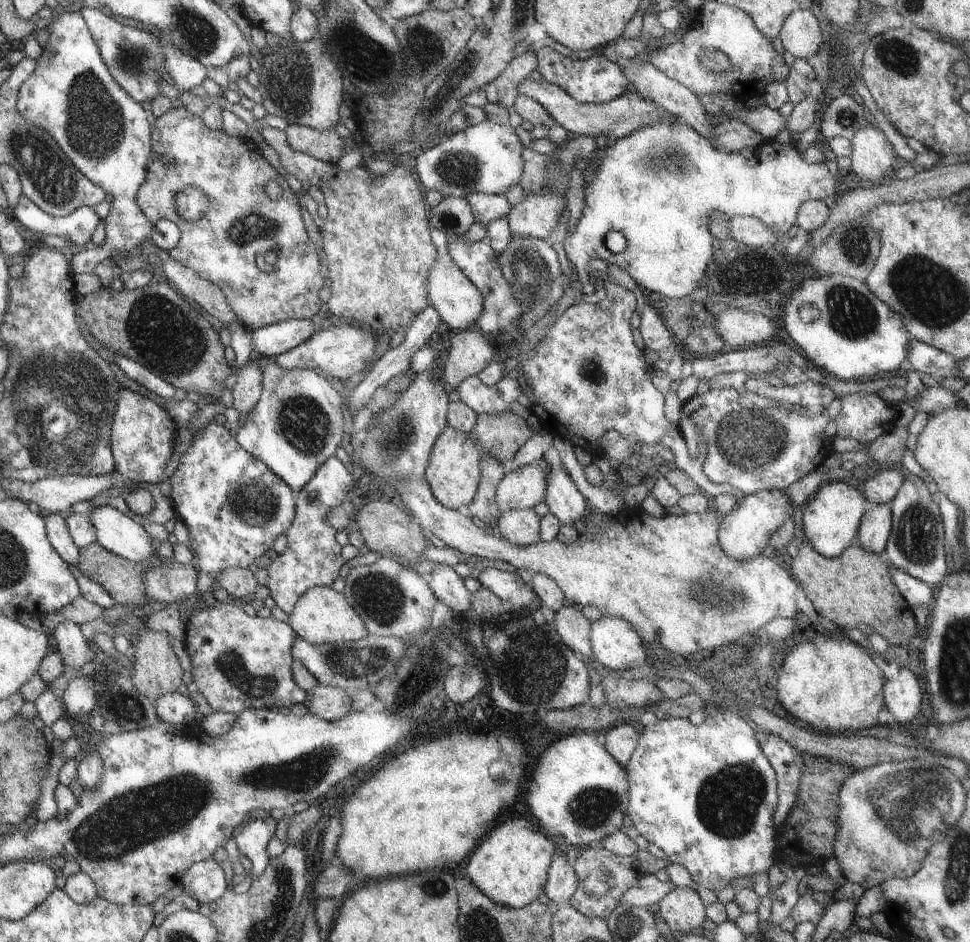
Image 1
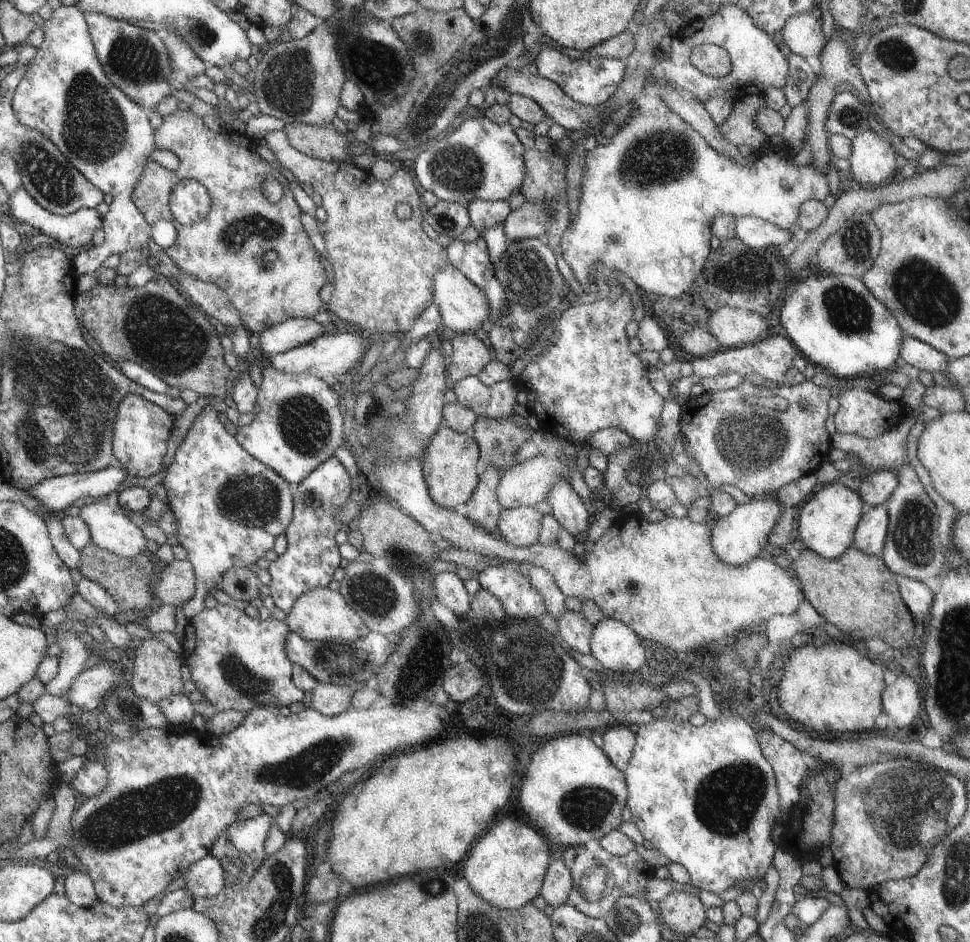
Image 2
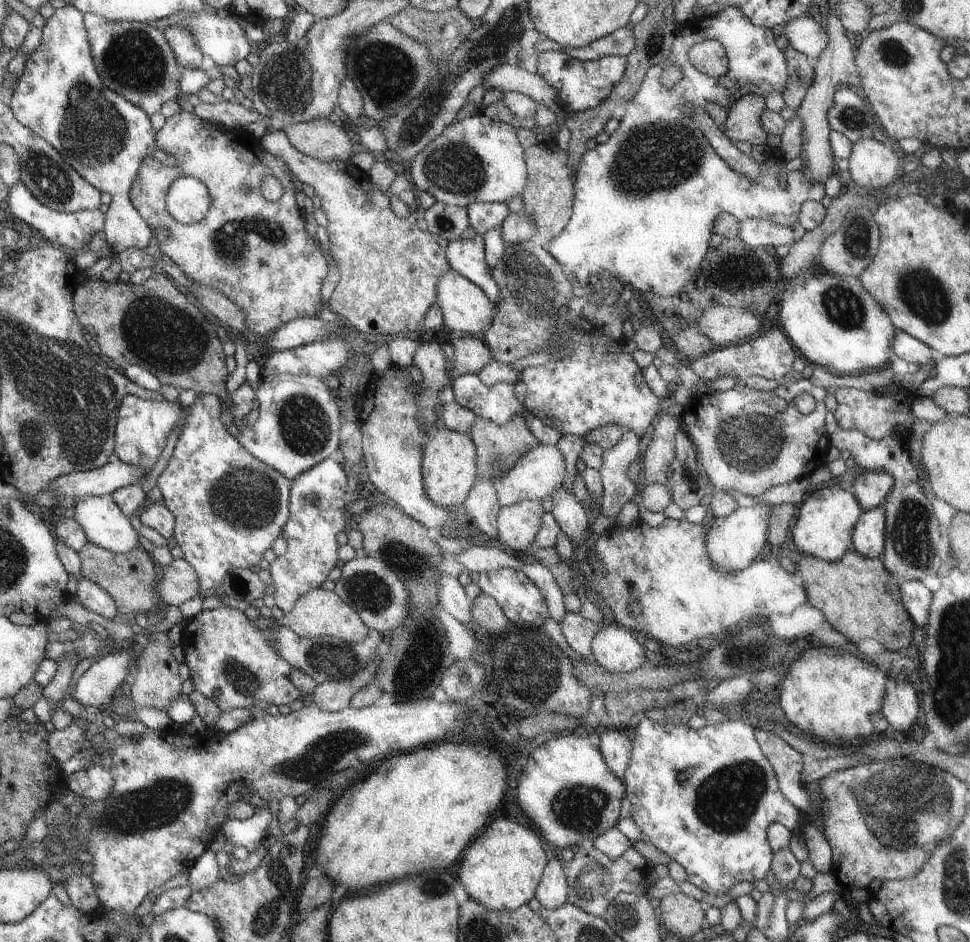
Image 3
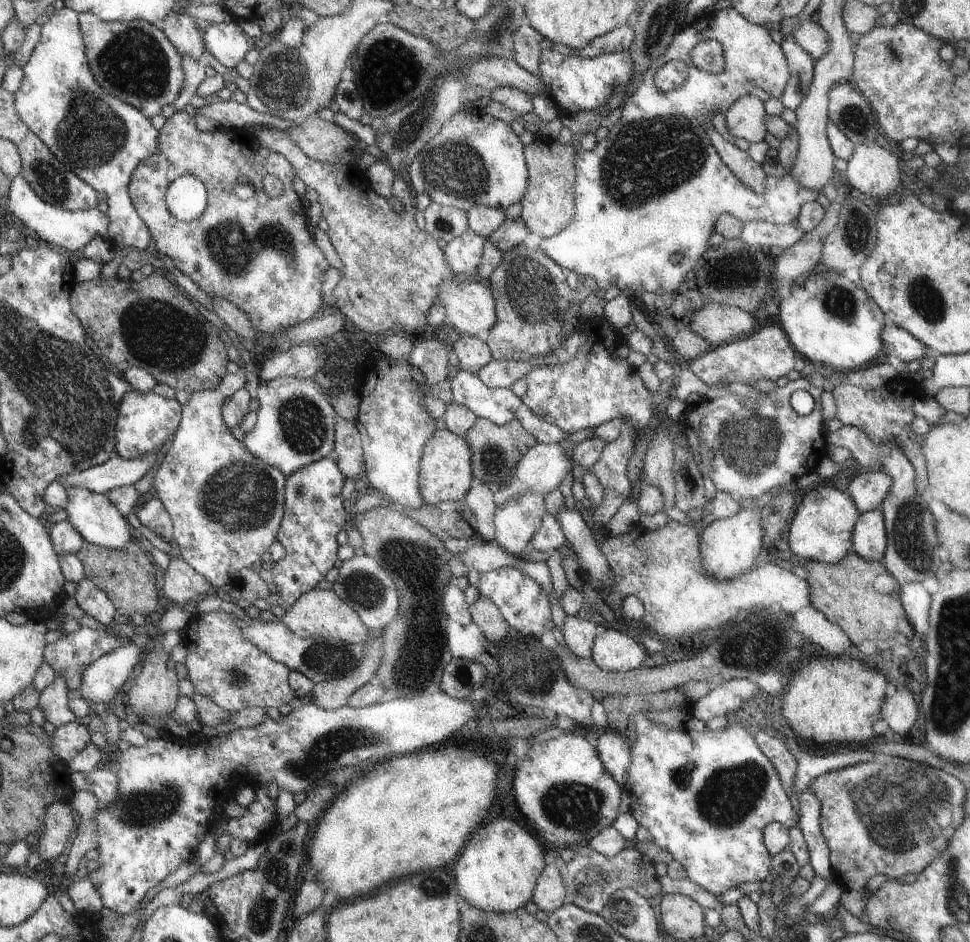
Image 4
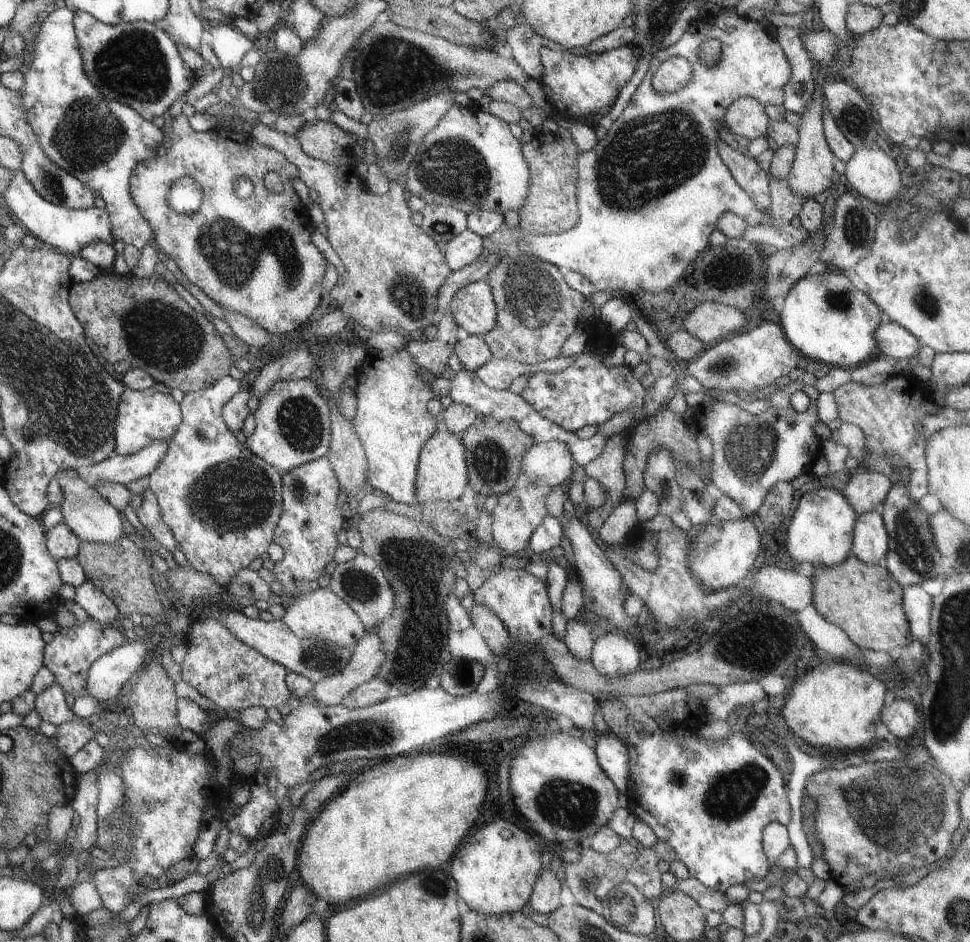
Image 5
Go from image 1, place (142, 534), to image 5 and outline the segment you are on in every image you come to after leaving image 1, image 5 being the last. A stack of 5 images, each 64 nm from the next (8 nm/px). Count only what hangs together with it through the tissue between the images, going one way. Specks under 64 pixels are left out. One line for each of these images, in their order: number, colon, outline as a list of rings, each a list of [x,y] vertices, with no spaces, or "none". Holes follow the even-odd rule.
2: [[[111,492],[105,498],[83,506],[79,510],[79,518],[89,530],[91,544],[129,560],[139,552],[147,552],[145,538],[141,530],[121,512],[117,496],[117,492]]]
3: [[[81,496],[73,504],[73,520],[85,532],[85,538],[115,554],[131,552],[139,546],[139,534],[131,528],[127,516],[121,514],[119,506],[107,496]]]
4: [[[67,488],[65,512],[67,512],[69,526],[73,526],[79,538],[87,544],[109,548],[109,550],[119,550],[119,548],[125,548],[125,544],[133,540],[129,536],[125,518],[121,518],[121,514],[111,506],[105,494],[93,494],[93,492],[89,494],[87,490],[81,490],[81,488]]]
5: [[[75,470],[57,472],[55,478],[61,488],[61,504],[59,504],[63,516],[61,522],[69,528],[69,532],[73,532],[73,536],[77,536],[77,540],[95,542],[95,544],[113,544],[125,538],[119,512],[95,488],[87,486],[81,478],[77,478]]]

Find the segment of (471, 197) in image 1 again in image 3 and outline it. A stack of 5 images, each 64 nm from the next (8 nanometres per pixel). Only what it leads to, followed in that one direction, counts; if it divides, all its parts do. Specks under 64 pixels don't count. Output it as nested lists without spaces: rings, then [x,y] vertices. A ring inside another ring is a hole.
[[[473,202],[467,206],[467,218],[469,226],[477,234],[485,234],[491,230],[497,230],[503,220],[509,216],[505,204],[483,204],[483,202]]]

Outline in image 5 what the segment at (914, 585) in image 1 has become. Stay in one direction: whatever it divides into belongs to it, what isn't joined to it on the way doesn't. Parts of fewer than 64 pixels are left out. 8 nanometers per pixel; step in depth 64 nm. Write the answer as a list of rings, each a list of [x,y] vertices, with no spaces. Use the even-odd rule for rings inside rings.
[[[903,586],[903,612],[909,622],[909,632],[915,642],[927,646],[931,638],[931,610],[933,598],[921,586]]]

